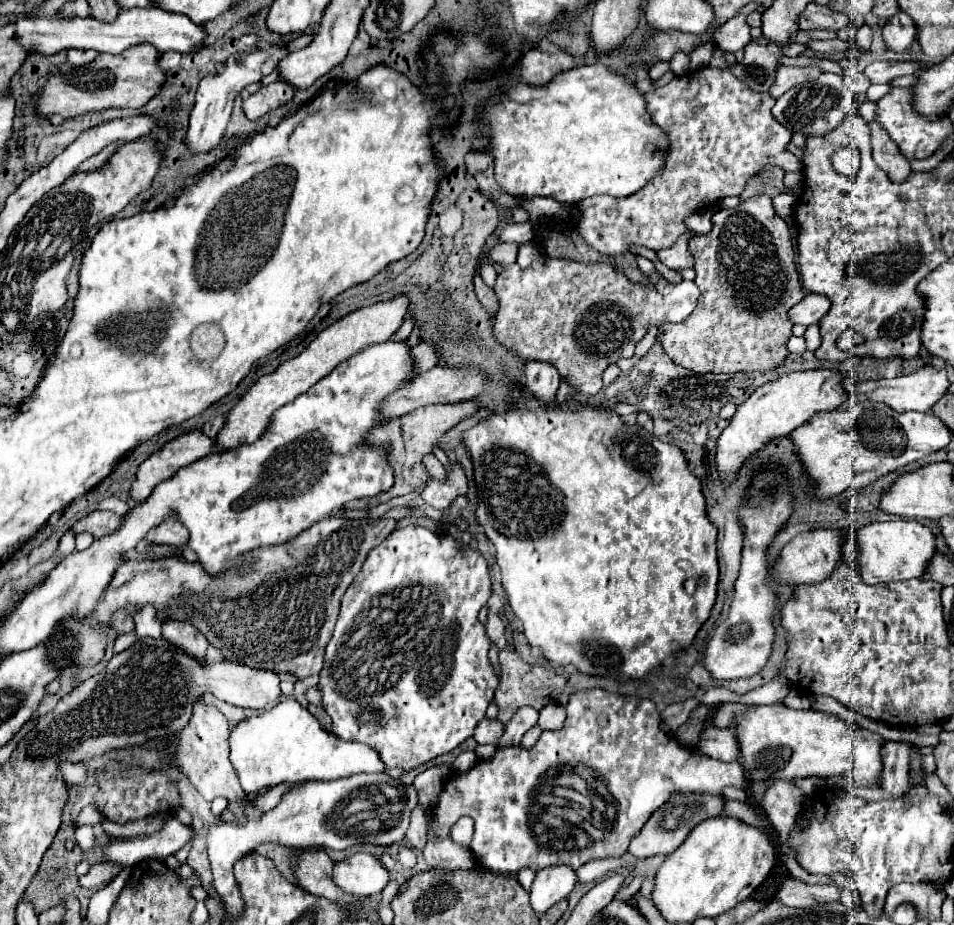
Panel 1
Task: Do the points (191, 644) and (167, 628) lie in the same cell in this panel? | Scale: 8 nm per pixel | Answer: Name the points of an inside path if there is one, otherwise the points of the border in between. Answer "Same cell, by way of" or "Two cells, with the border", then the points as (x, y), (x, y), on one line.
Same cell, by way of (179, 638)

